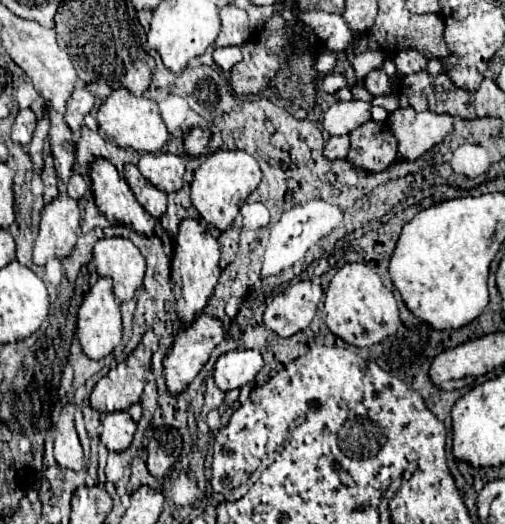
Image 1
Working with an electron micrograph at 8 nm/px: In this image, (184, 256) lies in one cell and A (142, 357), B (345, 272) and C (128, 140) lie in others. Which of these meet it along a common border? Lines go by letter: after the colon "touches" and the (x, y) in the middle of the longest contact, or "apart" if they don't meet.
A: apart
B: apart
C: apart

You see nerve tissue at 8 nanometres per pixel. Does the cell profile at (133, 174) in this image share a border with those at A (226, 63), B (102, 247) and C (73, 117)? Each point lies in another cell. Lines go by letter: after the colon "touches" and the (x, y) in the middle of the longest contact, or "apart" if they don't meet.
A: apart
B: apart
C: apart

